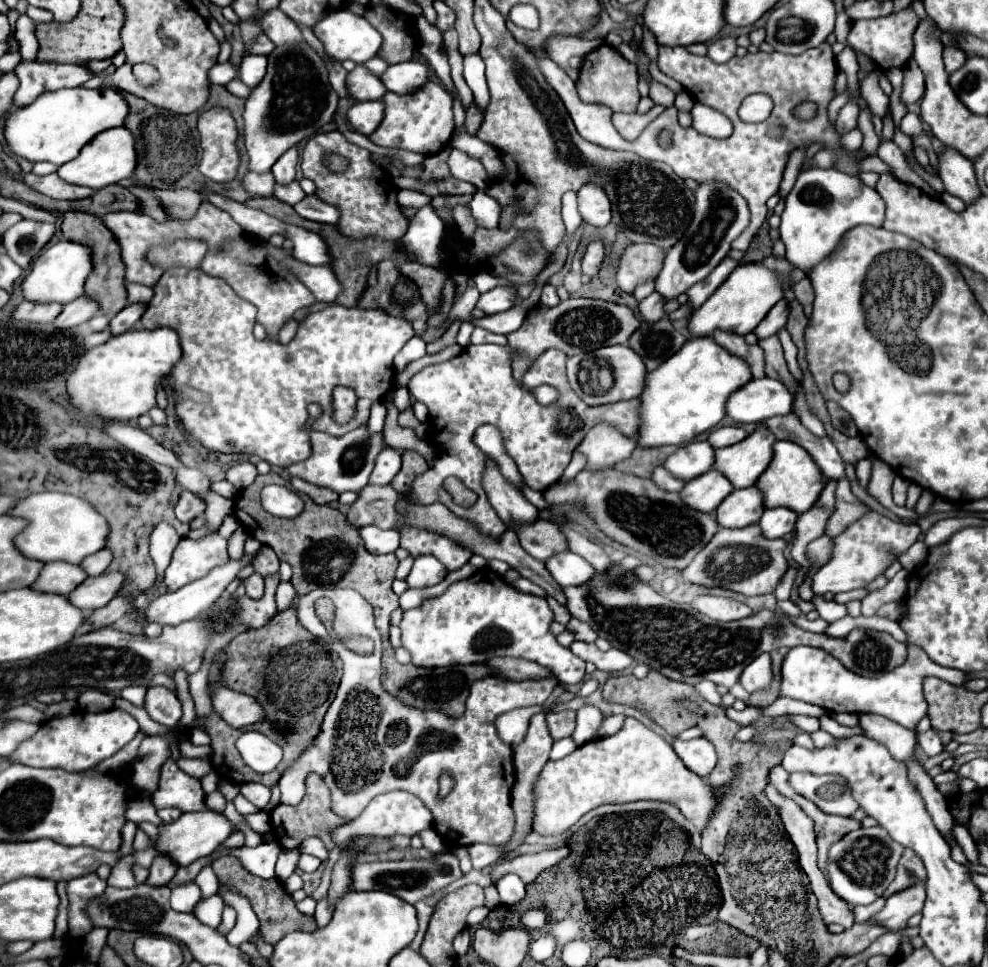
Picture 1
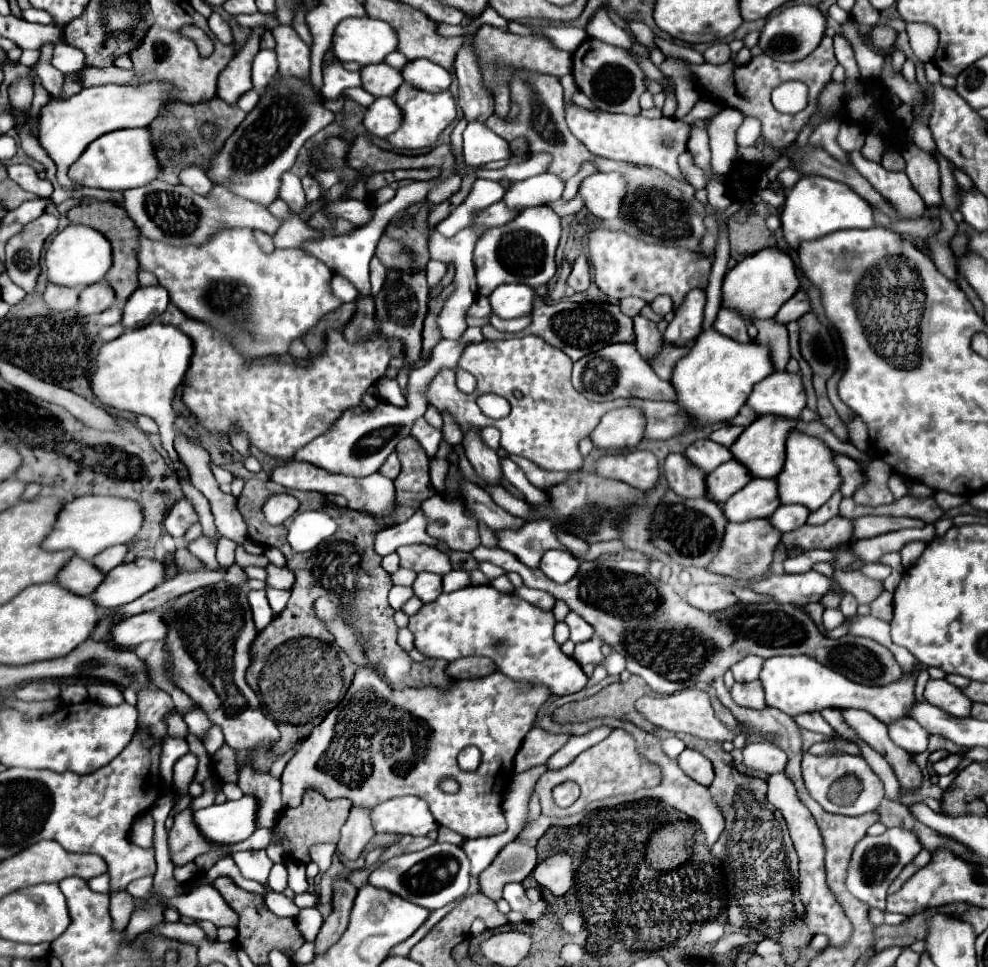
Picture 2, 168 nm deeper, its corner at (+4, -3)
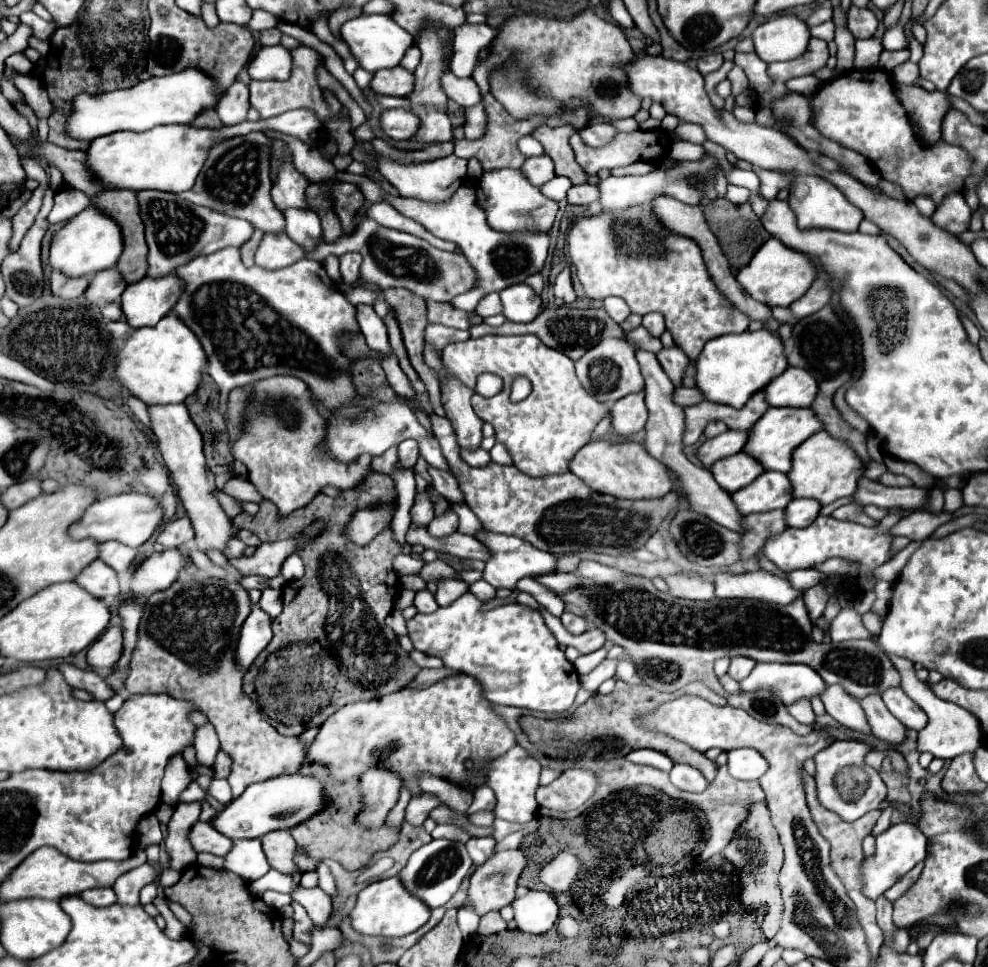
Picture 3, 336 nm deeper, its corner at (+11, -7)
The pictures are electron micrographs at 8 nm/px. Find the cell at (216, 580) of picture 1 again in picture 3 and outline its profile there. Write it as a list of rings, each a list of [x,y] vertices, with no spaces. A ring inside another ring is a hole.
[[[106,629],[100,639],[96,639],[86,655],[86,661],[96,671],[108,671],[120,659],[122,653],[122,629]]]

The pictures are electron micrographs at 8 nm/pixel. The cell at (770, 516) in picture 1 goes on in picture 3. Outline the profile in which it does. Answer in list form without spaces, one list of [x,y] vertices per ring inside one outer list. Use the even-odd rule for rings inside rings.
[[[794,499],[786,507],[786,521],[788,527],[808,527],[812,519],[818,517],[822,505],[816,499]]]

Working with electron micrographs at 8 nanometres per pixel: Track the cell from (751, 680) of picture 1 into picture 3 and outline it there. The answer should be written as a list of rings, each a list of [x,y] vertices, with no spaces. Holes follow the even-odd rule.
[[[732,657],[728,675],[734,677],[736,681],[742,681],[744,677],[748,677],[748,673],[754,669],[754,665],[756,665],[754,659],[748,659],[748,657]]]

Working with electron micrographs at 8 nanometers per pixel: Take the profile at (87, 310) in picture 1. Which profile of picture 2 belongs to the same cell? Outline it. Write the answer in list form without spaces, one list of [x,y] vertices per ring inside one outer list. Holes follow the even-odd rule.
[[[99,281],[99,283],[93,283],[91,287],[85,287],[79,293],[77,311],[79,311],[79,315],[95,315],[95,313],[109,309],[115,303],[117,301],[115,301],[113,289],[105,281]]]

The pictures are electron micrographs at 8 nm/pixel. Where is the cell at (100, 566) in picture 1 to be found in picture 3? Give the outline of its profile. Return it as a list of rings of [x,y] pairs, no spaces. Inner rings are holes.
[[[116,541],[100,543],[100,559],[104,563],[108,563],[114,571],[122,573],[132,567],[132,563],[136,559],[136,549],[124,545],[124,543],[116,543]]]

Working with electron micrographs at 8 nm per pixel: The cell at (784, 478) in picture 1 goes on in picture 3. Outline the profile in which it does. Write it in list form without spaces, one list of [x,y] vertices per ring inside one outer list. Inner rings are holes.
[[[818,431],[794,451],[788,479],[792,483],[794,497],[814,497],[828,505],[840,497],[852,497],[860,477],[864,477],[864,469],[866,463],[854,453],[854,449],[850,449],[844,439],[834,439],[832,435],[826,435],[826,431]]]

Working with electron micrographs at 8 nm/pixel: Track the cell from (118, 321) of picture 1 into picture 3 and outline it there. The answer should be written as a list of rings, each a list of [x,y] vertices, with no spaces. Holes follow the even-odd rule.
[[[170,273],[160,279],[144,277],[128,285],[122,293],[124,317],[134,329],[152,327],[172,311],[182,293],[184,281],[178,275]]]

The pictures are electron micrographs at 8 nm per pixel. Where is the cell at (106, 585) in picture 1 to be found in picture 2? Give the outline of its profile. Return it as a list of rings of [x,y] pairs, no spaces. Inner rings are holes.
[[[157,559],[121,563],[105,575],[91,599],[101,609],[115,609],[119,605],[131,603],[163,581],[163,569],[163,563]]]

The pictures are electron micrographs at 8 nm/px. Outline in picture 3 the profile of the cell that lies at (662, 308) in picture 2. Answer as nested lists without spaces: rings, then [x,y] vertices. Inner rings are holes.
[[[648,313],[648,315],[644,315],[642,325],[648,329],[648,333],[650,333],[652,337],[658,337],[658,339],[660,339],[660,335],[666,331],[664,317],[662,317],[660,313]]]

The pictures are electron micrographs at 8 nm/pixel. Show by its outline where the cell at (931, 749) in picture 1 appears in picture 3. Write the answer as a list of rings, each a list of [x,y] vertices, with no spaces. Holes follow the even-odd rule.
[[[868,695],[860,699],[860,705],[866,713],[870,729],[876,737],[898,745],[906,737],[906,727],[884,707],[880,695]]]

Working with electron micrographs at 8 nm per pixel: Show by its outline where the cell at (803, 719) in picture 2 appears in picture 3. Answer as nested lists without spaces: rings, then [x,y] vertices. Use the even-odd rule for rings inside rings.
[[[798,699],[796,703],[788,705],[788,711],[790,711],[792,717],[796,717],[800,723],[814,725],[814,711],[812,711],[808,699]]]

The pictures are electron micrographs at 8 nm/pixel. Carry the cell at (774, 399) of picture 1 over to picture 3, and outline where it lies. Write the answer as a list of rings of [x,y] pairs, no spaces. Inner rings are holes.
[[[788,367],[764,391],[770,407],[810,407],[818,383],[806,369]]]

